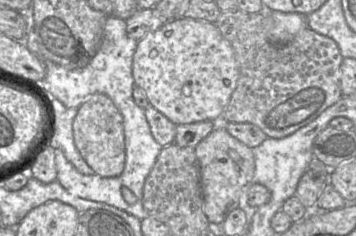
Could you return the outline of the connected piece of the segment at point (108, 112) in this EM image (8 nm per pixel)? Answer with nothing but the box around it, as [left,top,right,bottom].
[73,93,125,177]

